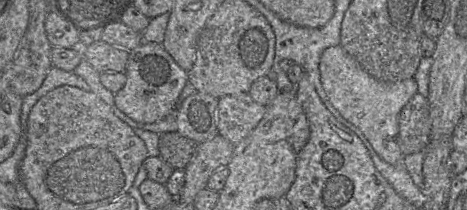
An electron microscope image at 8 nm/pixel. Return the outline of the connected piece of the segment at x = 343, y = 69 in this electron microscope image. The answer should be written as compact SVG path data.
M341 46L327 48L319 61L322 87L343 118L358 127L375 152L389 164L403 164L404 155L398 143L398 116L417 93L414 78L398 82L382 82L370 76Z

